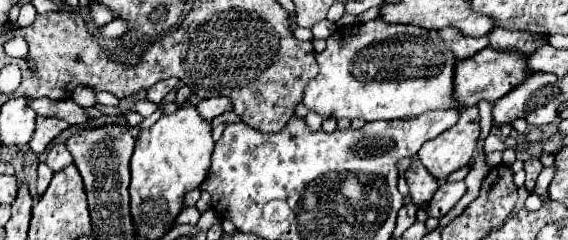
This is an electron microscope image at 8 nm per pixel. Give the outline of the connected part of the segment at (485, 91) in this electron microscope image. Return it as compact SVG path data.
M484 48L474 58L456 60L456 66L454 66L454 100L458 104L462 104L464 108L476 106L482 100L494 104L504 94L508 94L516 84L520 84L526 74L528 74L528 70L526 70L524 54L520 54L520 52L496 52L492 48Z

